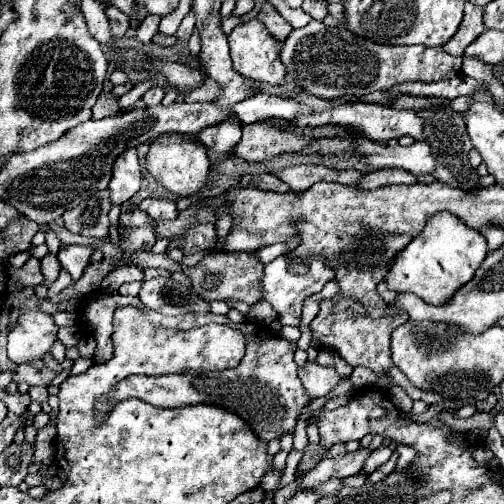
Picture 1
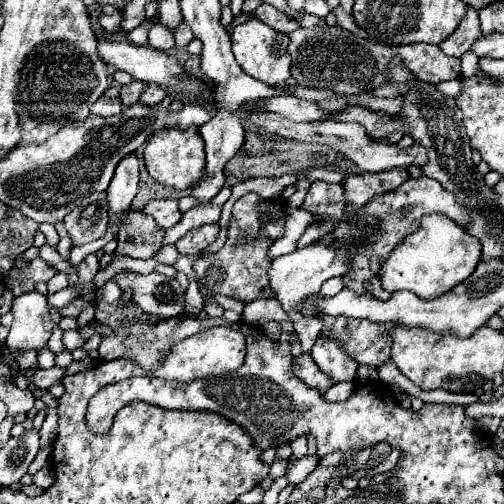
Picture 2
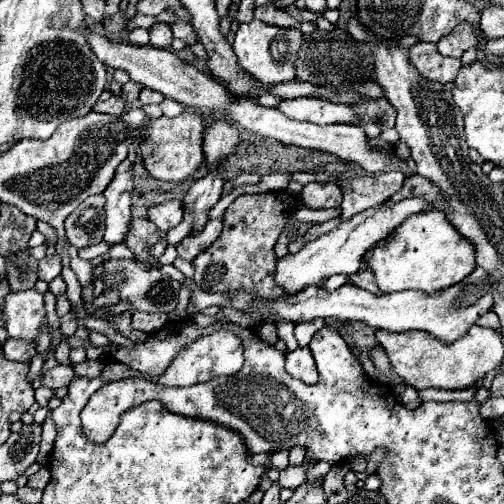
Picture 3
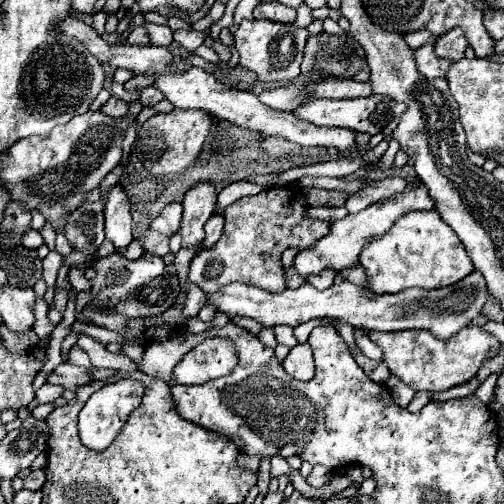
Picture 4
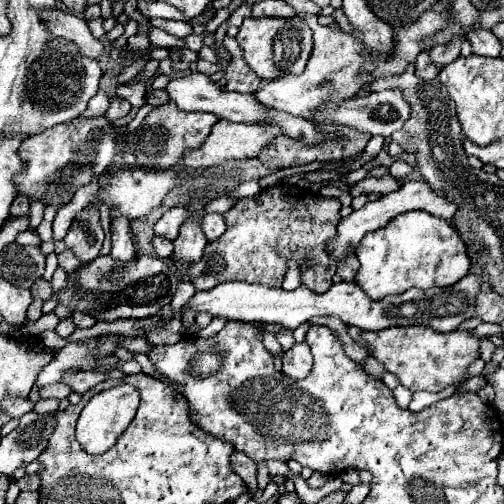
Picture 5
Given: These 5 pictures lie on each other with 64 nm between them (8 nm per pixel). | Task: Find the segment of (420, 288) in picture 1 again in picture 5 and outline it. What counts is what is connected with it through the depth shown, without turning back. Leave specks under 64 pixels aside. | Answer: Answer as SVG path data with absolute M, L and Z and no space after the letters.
M420 210L396 216L388 228L370 232L360 242L360 248L356 248L356 256L360 260L356 284L360 284L370 298L400 294L412 286L426 290L456 284L456 280L464 278L470 270L470 258L458 232L448 222Z

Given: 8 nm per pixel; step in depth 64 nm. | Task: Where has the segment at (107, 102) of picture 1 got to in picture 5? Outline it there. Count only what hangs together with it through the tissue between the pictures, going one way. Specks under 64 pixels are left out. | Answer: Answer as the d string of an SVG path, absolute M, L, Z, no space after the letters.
M114 96L114 98L110 98L110 108L106 110L104 116L106 116L108 120L118 120L118 118L124 118L130 110L132 110L132 106L130 106L126 100Z

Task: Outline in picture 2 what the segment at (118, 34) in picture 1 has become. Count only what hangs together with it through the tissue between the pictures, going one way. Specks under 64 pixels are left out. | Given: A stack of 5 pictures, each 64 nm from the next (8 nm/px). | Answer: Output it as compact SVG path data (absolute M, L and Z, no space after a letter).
M102 6L102 26L108 34L116 34L120 30L120 24L122 24L122 12L116 10L114 6Z

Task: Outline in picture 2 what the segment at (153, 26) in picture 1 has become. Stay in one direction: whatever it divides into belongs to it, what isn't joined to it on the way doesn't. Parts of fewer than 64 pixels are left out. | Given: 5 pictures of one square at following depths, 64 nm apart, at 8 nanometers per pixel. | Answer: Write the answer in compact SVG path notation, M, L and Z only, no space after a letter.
M148 18L146 22L142 22L138 28L134 28L134 30L128 34L128 40L134 42L134 44L148 44L148 32L150 32L150 28L152 28L156 22L158 22L156 18Z

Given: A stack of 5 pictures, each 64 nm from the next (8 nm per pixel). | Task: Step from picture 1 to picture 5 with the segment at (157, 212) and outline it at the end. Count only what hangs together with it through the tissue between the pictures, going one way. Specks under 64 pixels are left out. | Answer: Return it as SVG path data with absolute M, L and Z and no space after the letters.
M174 206L168 212L164 212L164 216L154 224L154 234L164 236L168 240L176 240L180 224L188 218L188 212L182 206Z

